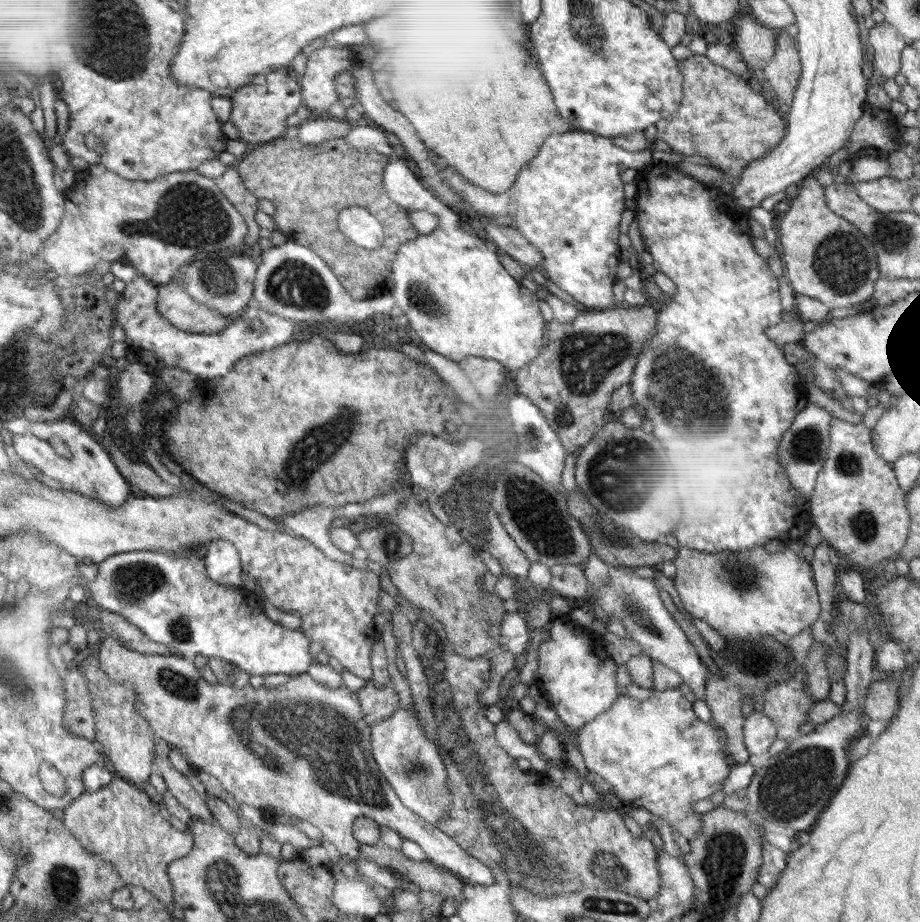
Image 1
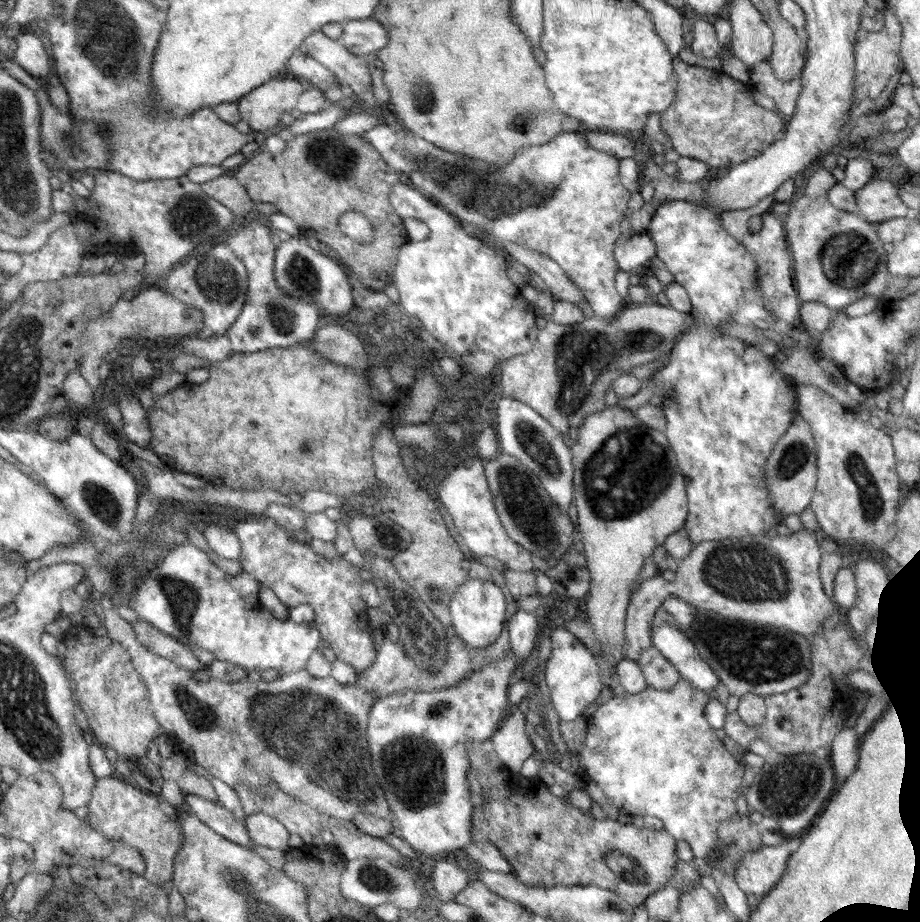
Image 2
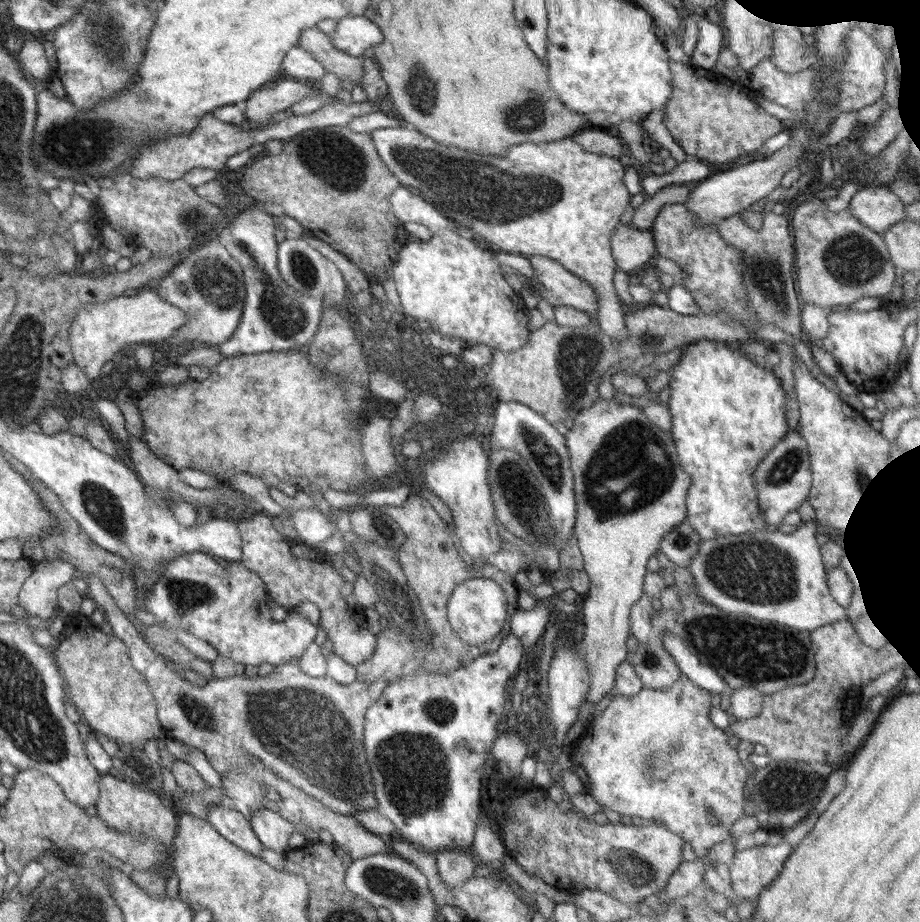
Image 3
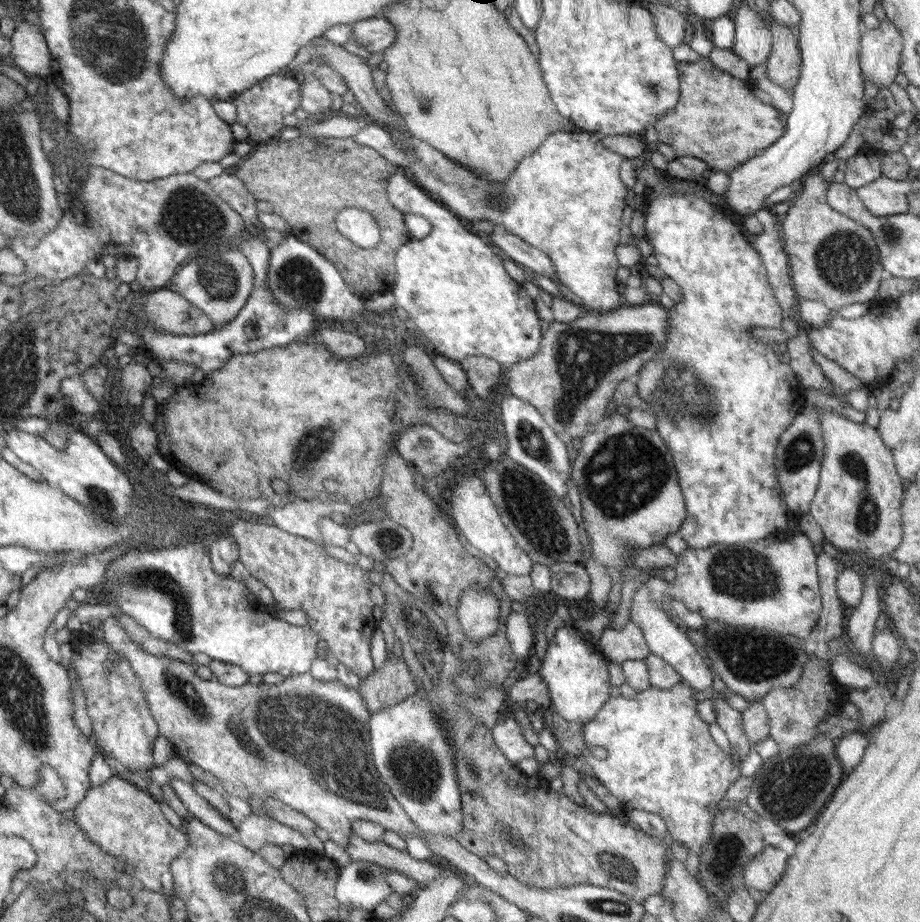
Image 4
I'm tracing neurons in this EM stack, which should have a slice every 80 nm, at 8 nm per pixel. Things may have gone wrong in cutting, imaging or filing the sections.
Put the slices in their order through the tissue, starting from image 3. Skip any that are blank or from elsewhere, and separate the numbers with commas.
3, 2, 4, 1

